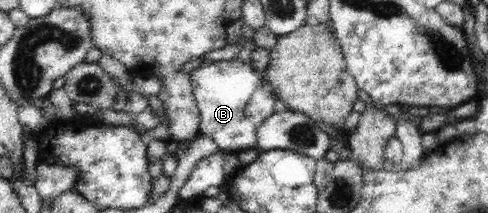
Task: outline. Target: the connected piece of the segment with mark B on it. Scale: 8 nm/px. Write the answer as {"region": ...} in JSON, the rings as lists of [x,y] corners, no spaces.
{"region":[[[229,59],[203,62],[189,74],[201,116],[199,132],[211,137],[219,150],[237,153],[256,148],[257,128],[279,110],[276,97],[265,88],[262,73],[241,60]]]}

